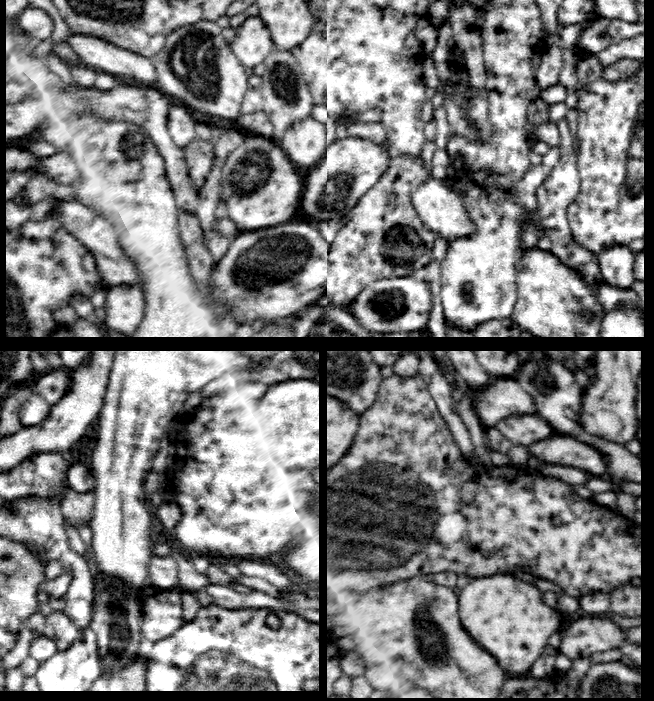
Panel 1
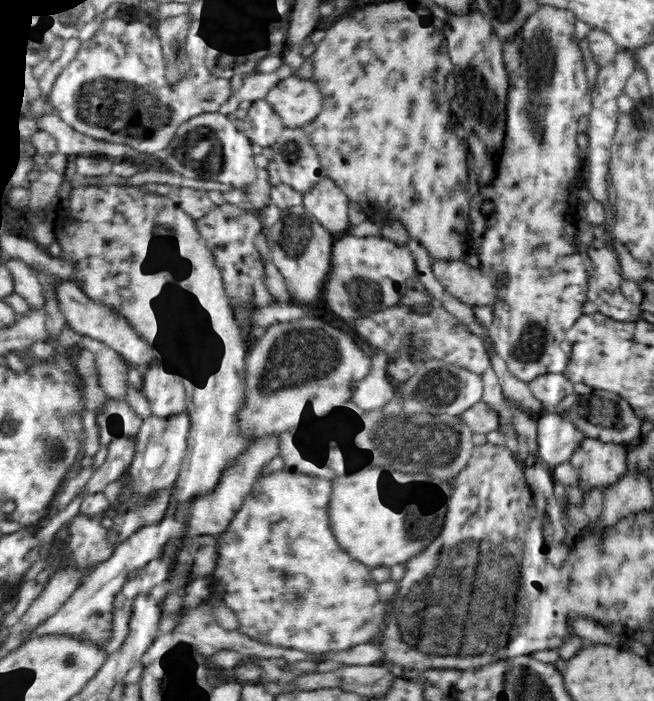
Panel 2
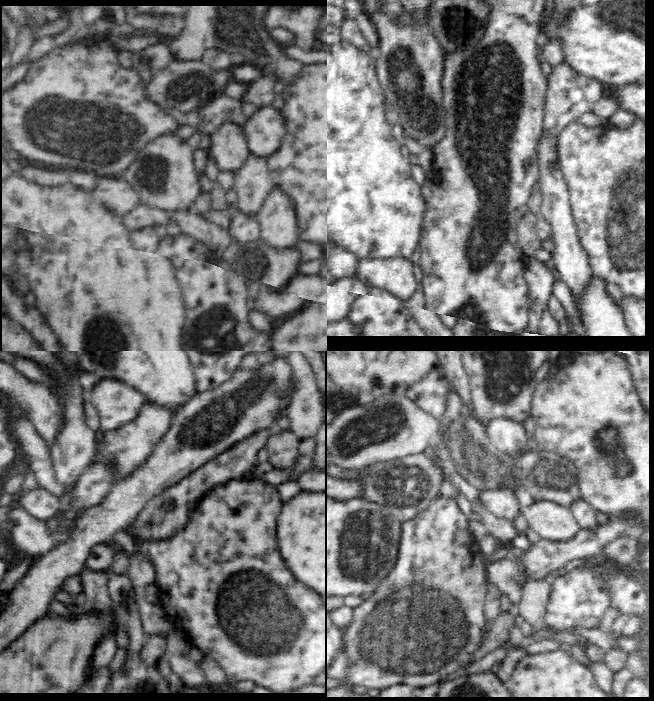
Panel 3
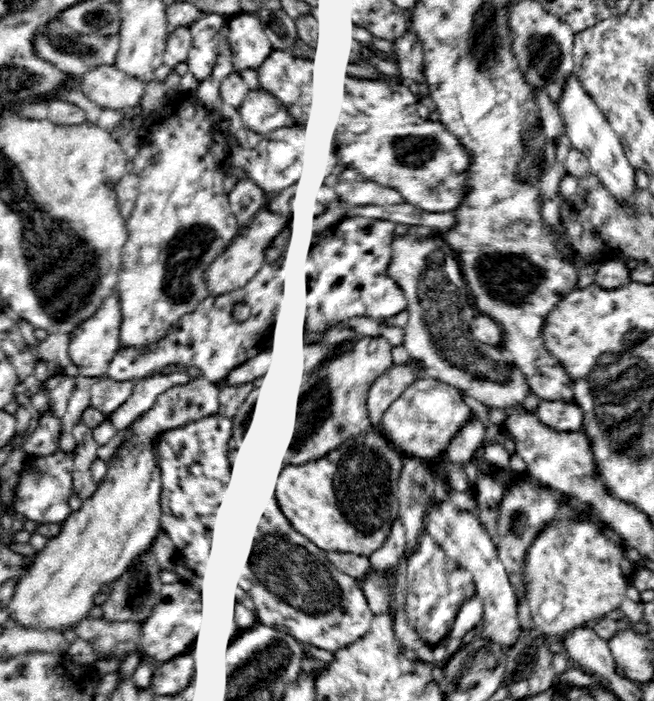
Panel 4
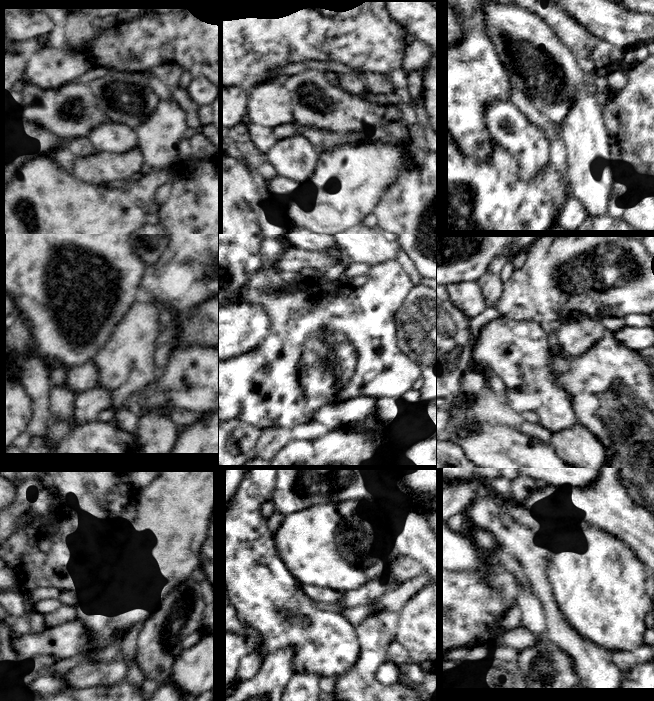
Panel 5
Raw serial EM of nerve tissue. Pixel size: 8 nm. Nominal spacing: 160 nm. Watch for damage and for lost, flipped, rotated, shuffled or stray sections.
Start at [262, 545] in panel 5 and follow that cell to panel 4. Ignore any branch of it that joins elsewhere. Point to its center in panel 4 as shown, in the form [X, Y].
[295, 587]

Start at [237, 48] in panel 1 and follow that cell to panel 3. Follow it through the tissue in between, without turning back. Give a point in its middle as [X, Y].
[229, 147]

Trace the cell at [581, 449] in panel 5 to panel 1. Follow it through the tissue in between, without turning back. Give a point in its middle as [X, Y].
[527, 430]

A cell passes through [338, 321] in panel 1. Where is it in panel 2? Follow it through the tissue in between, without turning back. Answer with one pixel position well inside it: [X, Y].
[445, 445]

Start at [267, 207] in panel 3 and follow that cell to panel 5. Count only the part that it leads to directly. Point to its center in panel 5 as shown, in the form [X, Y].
[293, 158]

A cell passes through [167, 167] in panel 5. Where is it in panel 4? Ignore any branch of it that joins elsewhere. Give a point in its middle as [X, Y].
[143, 34]

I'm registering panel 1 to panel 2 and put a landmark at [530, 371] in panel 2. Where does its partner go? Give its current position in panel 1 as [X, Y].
[471, 307]

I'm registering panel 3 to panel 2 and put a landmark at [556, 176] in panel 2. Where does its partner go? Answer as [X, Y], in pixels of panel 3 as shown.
[502, 195]

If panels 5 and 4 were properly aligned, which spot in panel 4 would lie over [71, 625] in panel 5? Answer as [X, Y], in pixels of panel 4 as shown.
[36, 555]

